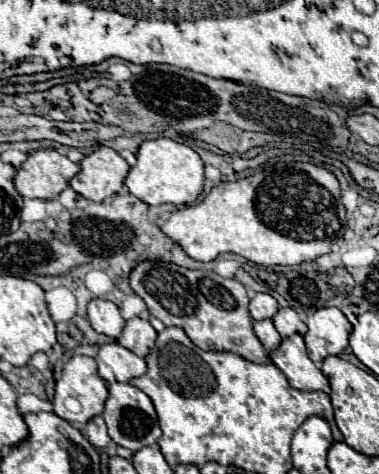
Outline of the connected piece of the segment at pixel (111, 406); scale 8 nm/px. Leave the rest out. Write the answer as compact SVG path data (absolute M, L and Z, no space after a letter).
M114 382L108 386L108 400L104 404L104 412L102 412L102 418L108 426L108 436L118 444L118 446L124 446L124 448L130 448L130 450L140 450L144 446L152 446L156 444L156 440L160 438L160 426L158 426L158 416L156 416L156 410L150 402L150 398L134 388L132 384L120 384L120 382Z

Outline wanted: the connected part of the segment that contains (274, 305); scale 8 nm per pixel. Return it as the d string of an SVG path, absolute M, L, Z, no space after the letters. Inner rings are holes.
M256 294L252 300L250 300L250 316L254 320L266 320L266 318L272 318L276 312L278 312L278 302L270 296L270 294Z

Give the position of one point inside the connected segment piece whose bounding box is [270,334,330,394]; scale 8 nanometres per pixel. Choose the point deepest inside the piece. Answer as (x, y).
(290, 357)

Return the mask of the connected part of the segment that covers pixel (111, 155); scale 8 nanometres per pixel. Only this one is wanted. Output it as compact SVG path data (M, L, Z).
M100 146L96 152L86 154L80 162L80 172L70 180L70 186L92 202L102 202L114 196L122 186L130 166L112 148Z

